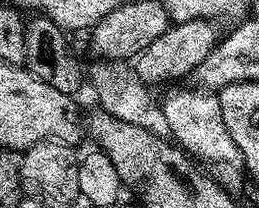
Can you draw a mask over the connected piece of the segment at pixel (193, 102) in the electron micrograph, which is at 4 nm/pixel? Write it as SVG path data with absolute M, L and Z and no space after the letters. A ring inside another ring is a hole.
M181 86L172 87L175 89L164 100L161 100L170 139L178 144L188 156L204 165L238 165L240 158L237 142L233 142L229 129L225 127L225 118L221 118L221 102L218 95L198 86L190 86L191 88L177 87Z

